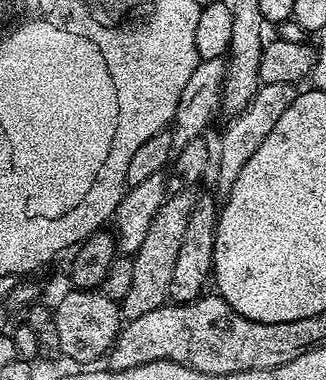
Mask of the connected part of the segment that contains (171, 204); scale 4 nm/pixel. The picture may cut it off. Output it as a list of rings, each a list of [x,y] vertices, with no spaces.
[[[192,190],[168,194],[151,219],[142,246],[139,246],[131,257],[134,274],[129,293],[119,301],[120,315],[125,321],[160,308],[169,299],[168,287],[170,277],[174,274],[174,261],[178,258],[178,249],[182,247],[182,237],[185,236],[186,226],[190,223],[190,210],[194,210],[196,198],[197,193]]]

